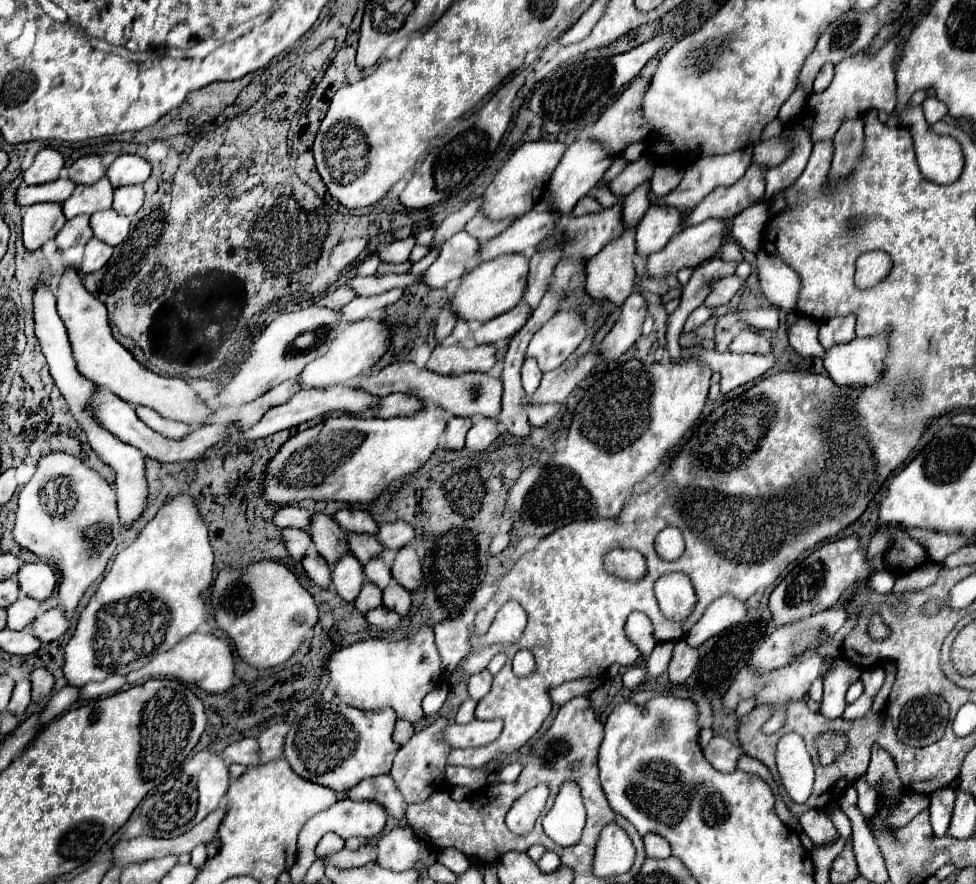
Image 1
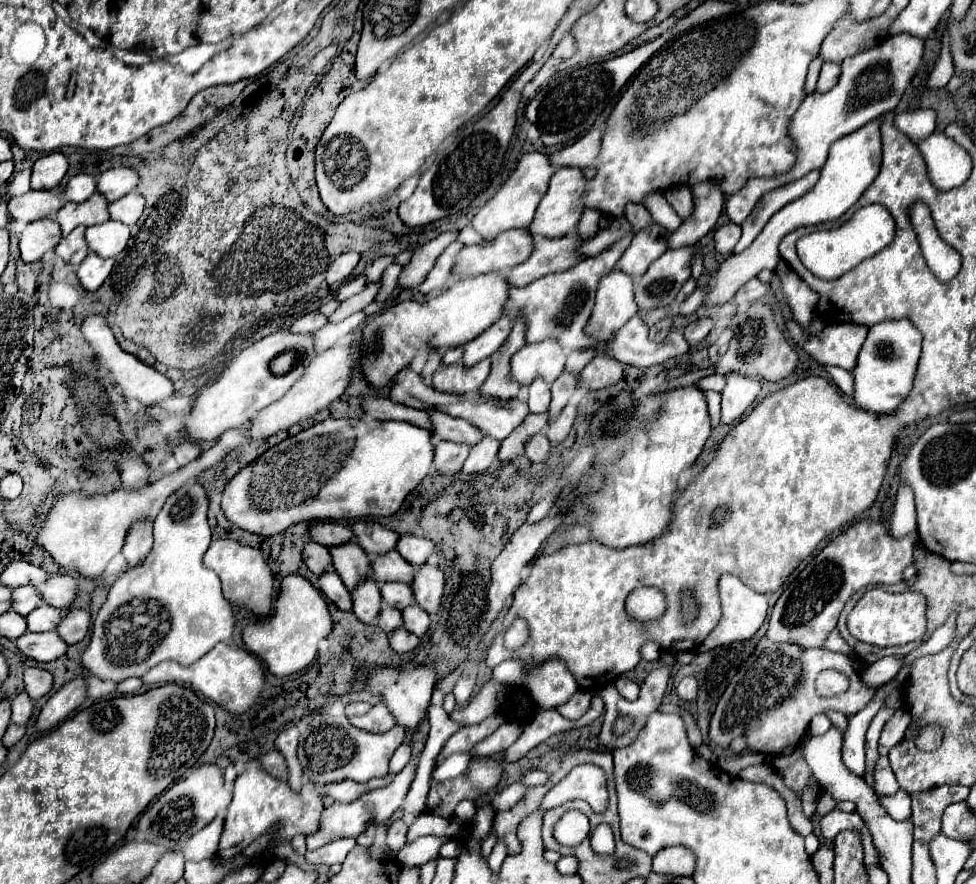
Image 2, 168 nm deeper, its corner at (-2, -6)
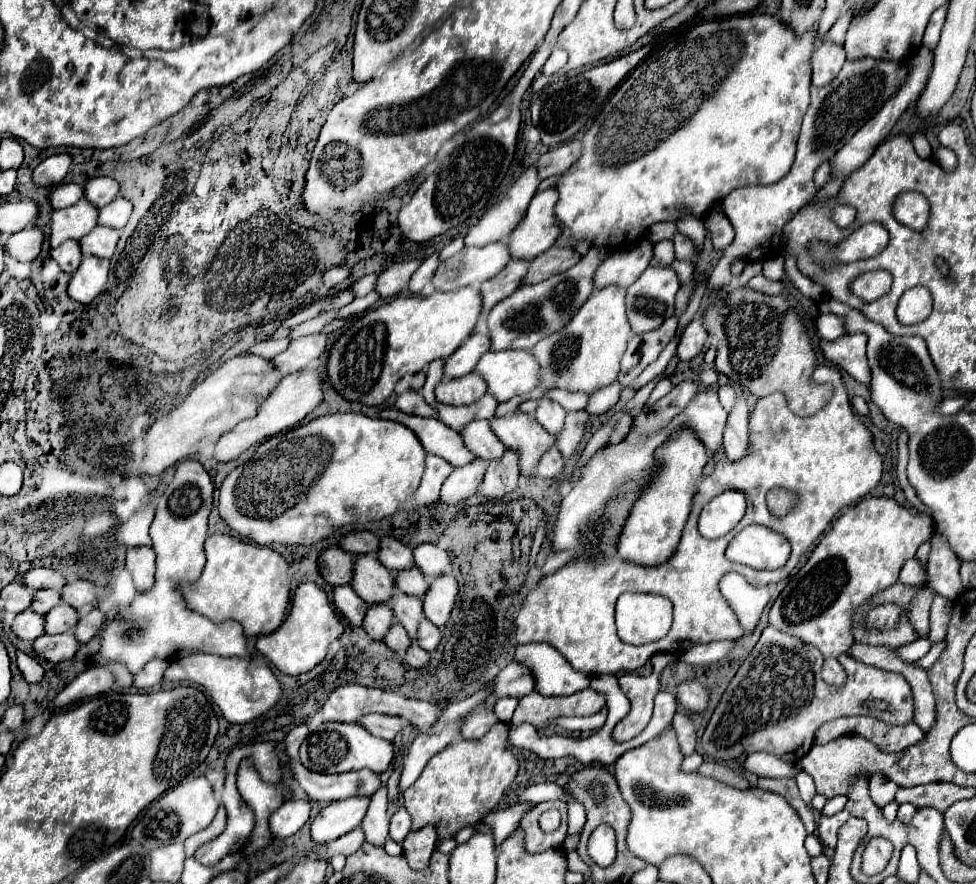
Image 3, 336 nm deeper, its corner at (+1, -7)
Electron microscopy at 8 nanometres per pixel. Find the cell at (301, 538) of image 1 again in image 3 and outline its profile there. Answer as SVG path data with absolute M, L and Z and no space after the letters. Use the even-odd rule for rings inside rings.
M330 546L322 550L318 558L318 568L320 568L322 578L330 586L340 586L340 584L350 584L352 562L354 562L354 556L350 552L344 552L338 546Z

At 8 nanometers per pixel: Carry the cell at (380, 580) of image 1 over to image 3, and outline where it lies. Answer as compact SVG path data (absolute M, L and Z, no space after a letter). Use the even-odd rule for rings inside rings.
M396 592L390 600L390 608L394 612L394 618L406 628L408 636L414 640L418 622L424 618L422 598L420 596L406 596L404 592Z

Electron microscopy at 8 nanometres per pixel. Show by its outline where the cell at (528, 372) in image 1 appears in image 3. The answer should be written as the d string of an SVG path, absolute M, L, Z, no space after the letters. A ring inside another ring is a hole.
M540 398L538 402L538 408L536 408L536 420L550 432L550 434L558 434L564 426L564 416L566 416L566 410L548 400L548 398Z

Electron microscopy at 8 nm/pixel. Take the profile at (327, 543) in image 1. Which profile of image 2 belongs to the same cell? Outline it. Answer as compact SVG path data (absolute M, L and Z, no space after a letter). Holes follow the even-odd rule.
M355 541L345 543L345 547L333 547L331 555L333 555L333 567L341 575L349 591L353 591L361 581L373 575L367 553Z

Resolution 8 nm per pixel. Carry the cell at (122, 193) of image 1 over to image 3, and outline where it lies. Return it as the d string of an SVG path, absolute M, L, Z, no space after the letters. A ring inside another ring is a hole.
M116 198L114 202L110 202L106 208L100 210L98 216L98 224L102 226L112 226L112 228L124 228L124 224L128 222L132 214L132 202L128 202L126 198Z

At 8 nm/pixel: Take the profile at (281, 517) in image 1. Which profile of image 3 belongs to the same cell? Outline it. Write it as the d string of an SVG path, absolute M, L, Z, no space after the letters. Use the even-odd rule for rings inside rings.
M348 532L338 540L338 546L352 554L370 554L378 550L378 536L372 532Z

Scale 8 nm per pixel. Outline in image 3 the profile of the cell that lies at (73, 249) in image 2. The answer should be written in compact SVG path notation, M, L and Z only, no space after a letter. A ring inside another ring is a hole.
M66 240L62 242L58 248L50 250L52 258L60 264L60 268L68 274L76 272L80 262L82 262L82 252L80 252L80 244L76 240Z

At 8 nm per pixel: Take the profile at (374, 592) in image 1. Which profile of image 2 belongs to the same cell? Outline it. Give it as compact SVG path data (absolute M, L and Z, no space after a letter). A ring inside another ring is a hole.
M383 605L381 615L379 615L379 619L377 619L377 625L379 625L385 633L393 633L393 631L397 631L397 629L403 625L401 611L393 611L393 607Z

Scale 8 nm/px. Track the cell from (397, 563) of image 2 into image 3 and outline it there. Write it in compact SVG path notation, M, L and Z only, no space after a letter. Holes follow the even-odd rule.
M416 566L406 568L406 572L396 572L394 582L396 582L398 590L402 590L406 594L414 594L414 596L424 596L424 592L428 590L428 580Z

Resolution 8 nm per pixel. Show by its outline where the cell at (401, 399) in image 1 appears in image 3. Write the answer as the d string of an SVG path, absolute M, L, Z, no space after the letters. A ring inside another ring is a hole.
M474 420L474 422L466 424L466 428L462 428L460 436L462 436L464 444L470 448L470 452L474 452L478 458L484 458L484 460L500 458L506 450L504 444L490 430L488 420Z

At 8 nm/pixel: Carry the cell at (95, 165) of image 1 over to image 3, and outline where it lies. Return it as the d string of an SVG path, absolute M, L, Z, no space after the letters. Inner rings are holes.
M62 184L58 188L54 188L54 192L50 194L50 202L56 210L60 208L68 208L74 206L80 198L84 198L84 186L82 184Z

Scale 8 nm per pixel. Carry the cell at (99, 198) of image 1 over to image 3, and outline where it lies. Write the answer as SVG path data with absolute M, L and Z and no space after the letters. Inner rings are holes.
M86 198L66 210L54 210L52 214L52 248L60 246L64 240L80 240L98 224L98 210Z

